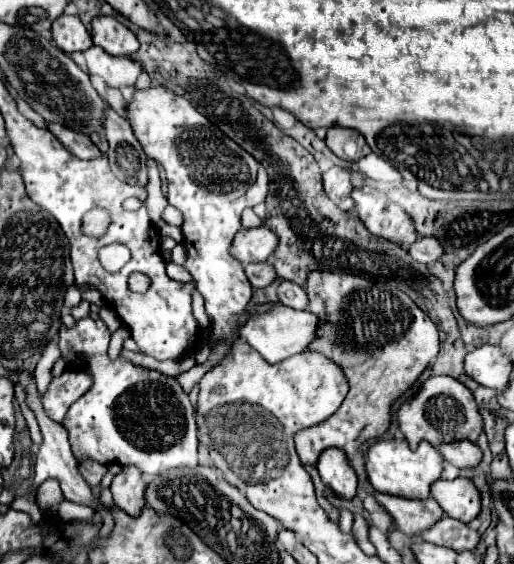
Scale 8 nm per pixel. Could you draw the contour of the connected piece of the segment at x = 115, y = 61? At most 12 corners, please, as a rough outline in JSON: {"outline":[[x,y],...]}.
{"outline":[[99,46],[85,54],[87,72],[111,88],[135,86],[143,66],[109,56]]}

